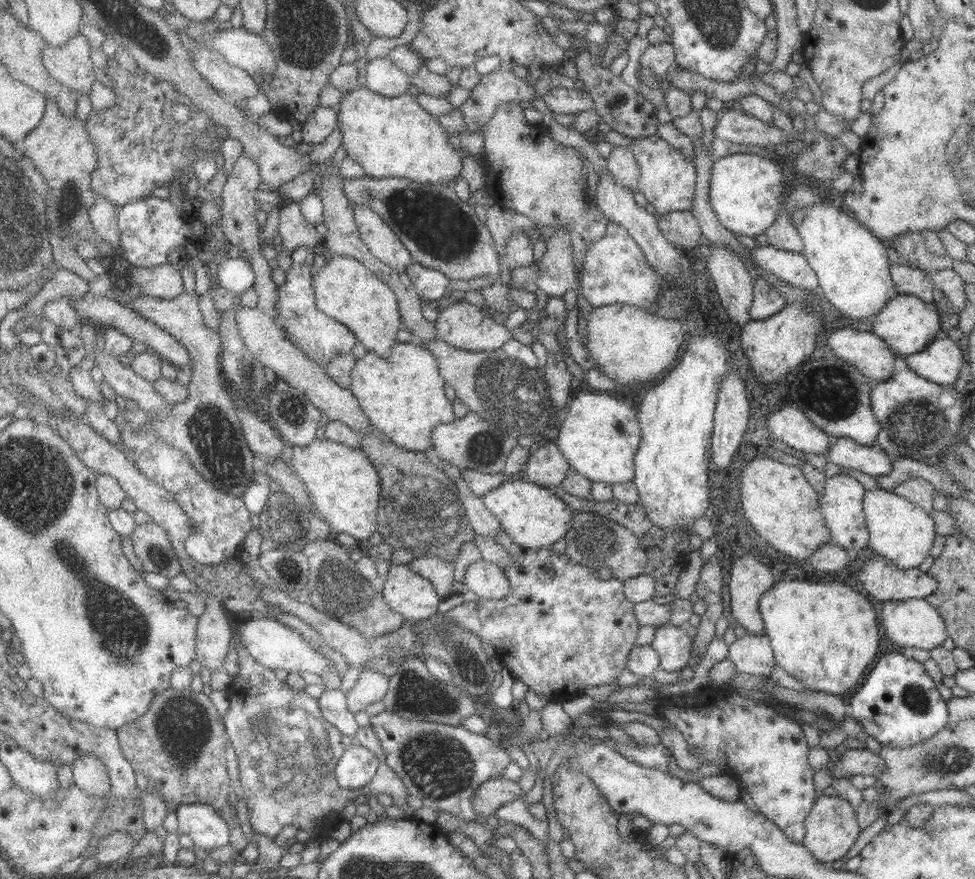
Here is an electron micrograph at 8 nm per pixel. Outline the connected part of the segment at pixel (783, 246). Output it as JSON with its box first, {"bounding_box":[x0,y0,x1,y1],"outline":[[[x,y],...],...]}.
{"bounding_box":[765,204,804,253],"outline":[[[786,204],[779,208],[776,220],[765,234],[769,238],[769,245],[778,250],[794,251],[796,253],[802,253],[804,250],[802,236],[799,235],[798,227],[794,226]]]}

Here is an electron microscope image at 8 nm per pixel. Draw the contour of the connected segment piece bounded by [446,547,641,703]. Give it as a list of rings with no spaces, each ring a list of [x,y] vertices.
[[[552,547],[527,549],[523,557],[514,556],[514,559],[515,561],[510,563],[509,567],[505,569],[512,583],[511,593],[506,598],[487,599],[479,597],[478,600],[465,601],[447,612],[446,620],[448,622],[458,622],[462,628],[472,630],[472,632],[480,636],[485,645],[494,645],[494,648],[499,650],[498,657],[500,661],[510,670],[515,678],[523,681],[537,694],[551,696],[550,702],[563,703],[566,700],[570,700],[570,698],[576,698],[576,696],[586,696],[586,688],[599,686],[602,689],[618,680],[619,676],[623,674],[623,670],[627,668],[627,658],[629,657],[629,652],[634,648],[636,636],[638,636],[639,627],[641,626],[635,614],[635,604],[630,599],[627,599],[625,595],[625,583],[614,576],[608,580],[602,580],[598,575],[597,569],[588,568],[586,565],[577,563],[567,553],[558,554]]]

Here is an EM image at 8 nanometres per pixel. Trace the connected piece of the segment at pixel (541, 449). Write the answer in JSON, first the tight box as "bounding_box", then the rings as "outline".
{"bounding_box":[526,440,570,488],"outline":[[[543,440],[541,445],[535,448],[526,473],[532,483],[554,488],[566,482],[570,468],[570,459],[558,442]]]}

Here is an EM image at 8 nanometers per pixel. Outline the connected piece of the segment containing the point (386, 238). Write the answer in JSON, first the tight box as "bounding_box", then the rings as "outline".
{"bounding_box":[355,207,418,272],"outline":[[[357,207],[355,213],[364,242],[380,260],[404,272],[411,264],[418,263],[405,241],[381,213],[365,207]]]}

